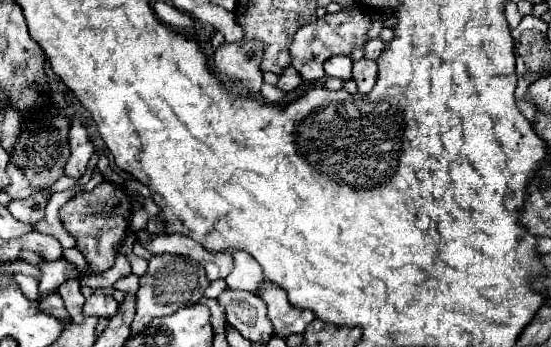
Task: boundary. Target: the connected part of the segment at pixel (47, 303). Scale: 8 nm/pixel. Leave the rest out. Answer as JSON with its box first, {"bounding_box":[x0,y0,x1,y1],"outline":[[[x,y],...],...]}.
{"bounding_box":[39,293,71,323],"outline":[[[59,293],[43,295],[43,297],[39,299],[39,311],[47,311],[49,315],[55,315],[59,321],[65,321],[65,323],[71,321],[71,315],[69,315],[69,311],[65,309],[63,299],[61,299]]]}

